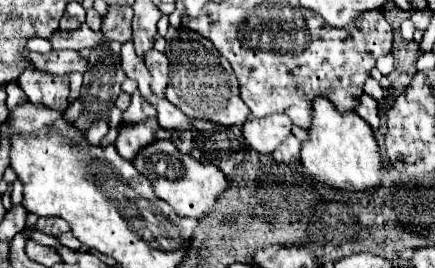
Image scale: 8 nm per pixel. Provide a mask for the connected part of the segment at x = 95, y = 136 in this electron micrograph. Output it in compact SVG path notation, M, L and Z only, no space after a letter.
M109 117L95 121L86 133L86 139L91 145L98 145L109 129Z

